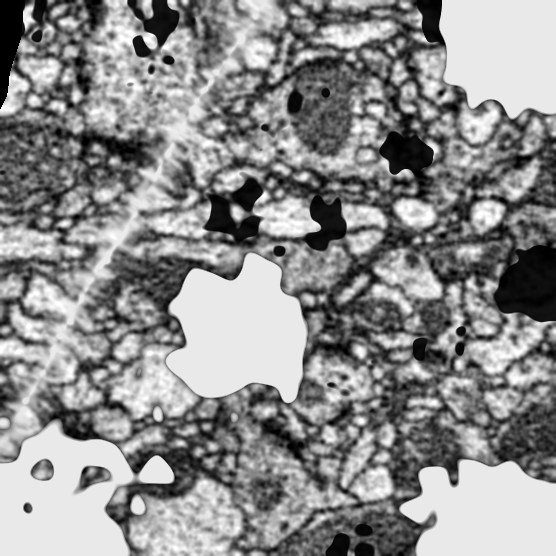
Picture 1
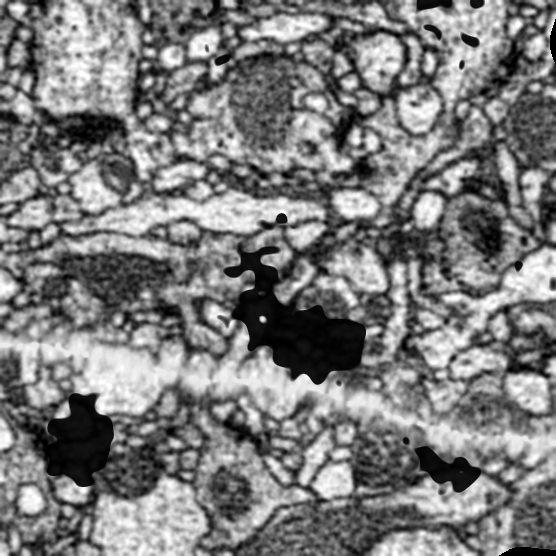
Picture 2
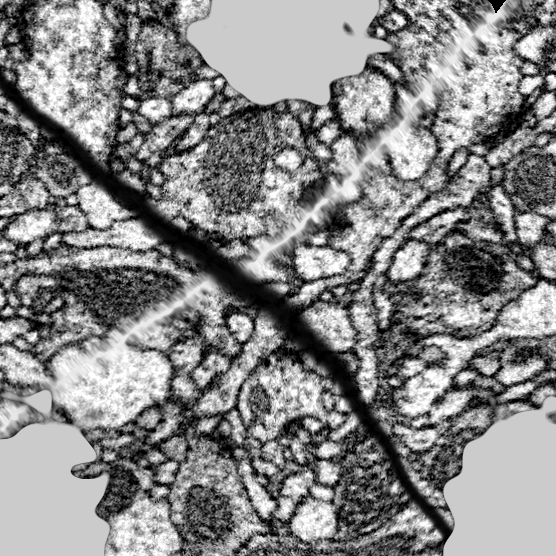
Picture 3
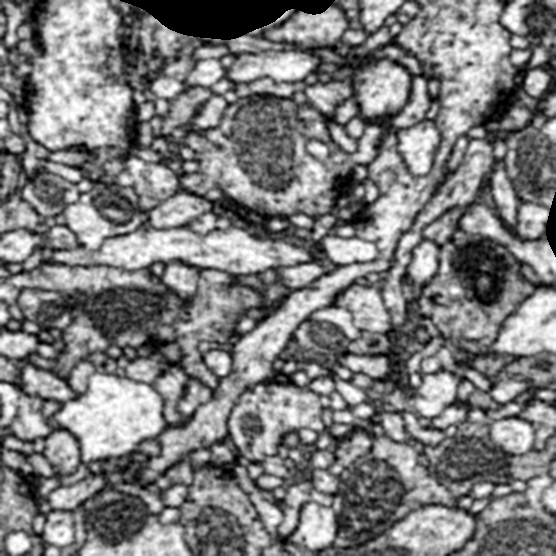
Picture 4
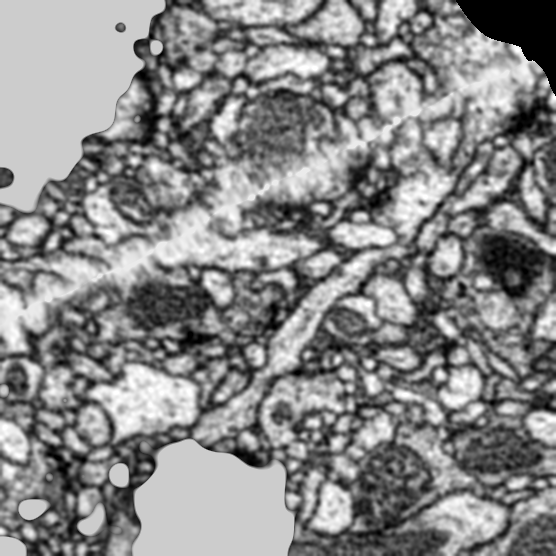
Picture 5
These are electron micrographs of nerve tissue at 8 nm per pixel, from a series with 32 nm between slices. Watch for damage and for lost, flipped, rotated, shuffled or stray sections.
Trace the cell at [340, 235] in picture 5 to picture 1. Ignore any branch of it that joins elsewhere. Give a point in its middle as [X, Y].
[413, 213]

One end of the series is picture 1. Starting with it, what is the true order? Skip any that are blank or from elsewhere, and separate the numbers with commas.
1, 2, 3, 4, 5

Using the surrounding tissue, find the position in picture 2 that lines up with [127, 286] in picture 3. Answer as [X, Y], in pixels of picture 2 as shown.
[126, 272]

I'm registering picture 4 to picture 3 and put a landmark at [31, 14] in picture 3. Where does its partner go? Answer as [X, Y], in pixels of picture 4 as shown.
[40, 10]

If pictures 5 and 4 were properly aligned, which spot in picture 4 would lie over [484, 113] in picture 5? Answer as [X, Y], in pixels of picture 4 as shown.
[459, 106]

